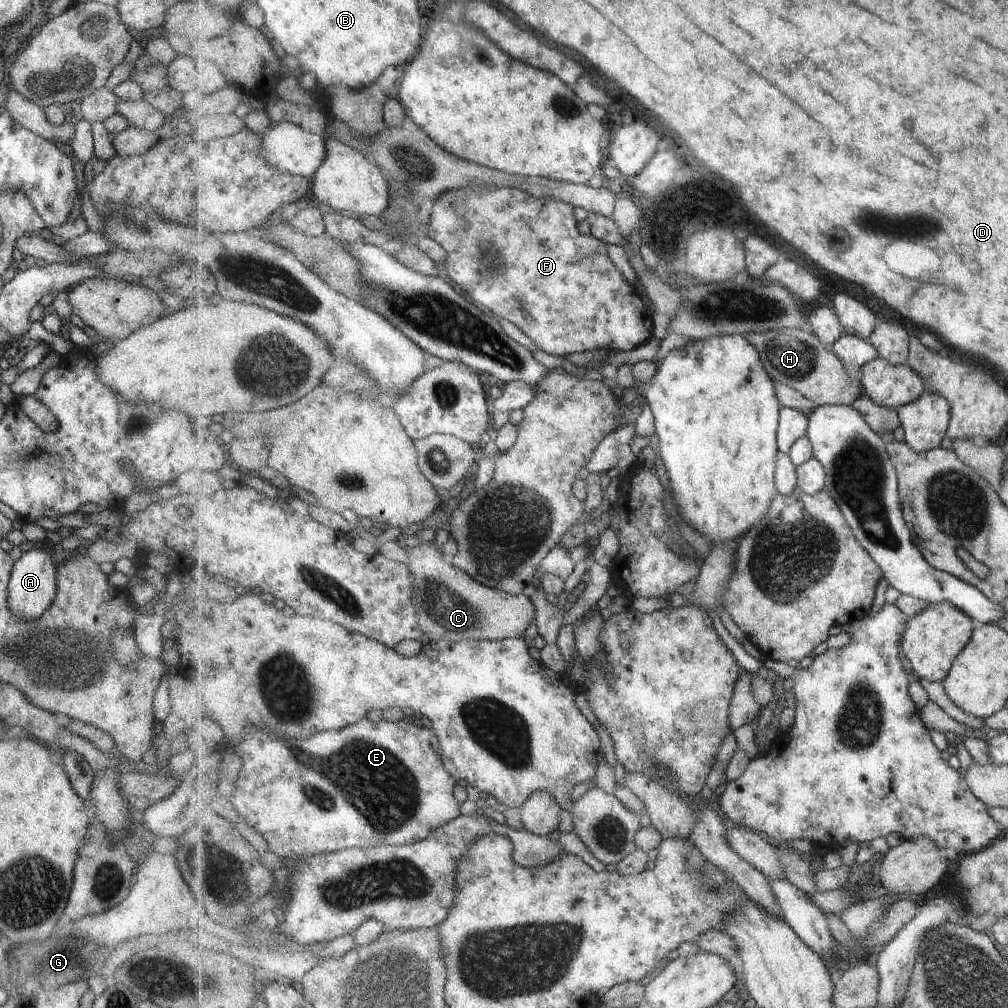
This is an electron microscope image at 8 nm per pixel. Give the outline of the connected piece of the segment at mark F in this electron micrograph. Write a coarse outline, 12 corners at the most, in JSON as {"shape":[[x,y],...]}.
{"shape":[[519,188],[443,193],[450,279],[547,354],[635,350],[641,294]]}

